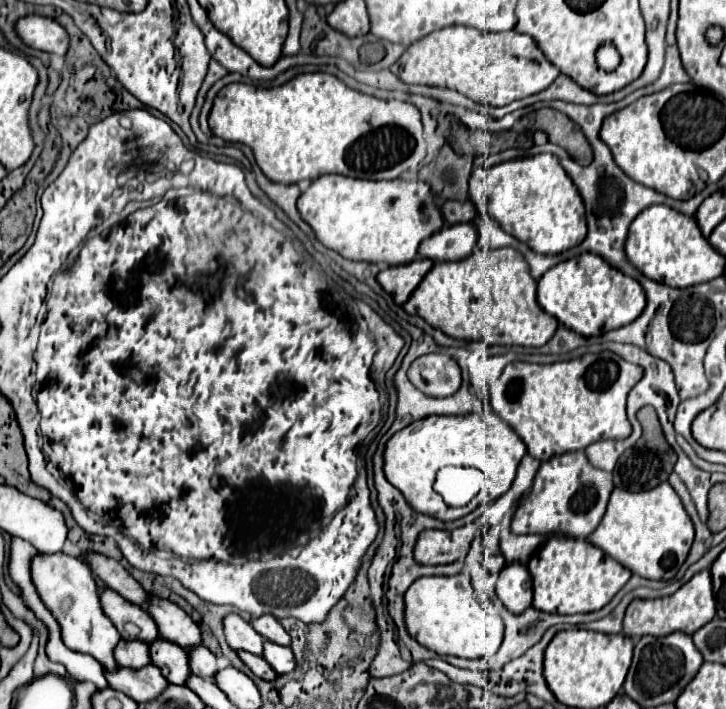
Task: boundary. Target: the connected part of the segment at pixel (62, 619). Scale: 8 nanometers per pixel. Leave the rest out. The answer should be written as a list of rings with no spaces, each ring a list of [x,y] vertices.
[[[57,552],[51,556],[41,554],[31,564],[31,576],[37,584],[37,592],[41,600],[47,602],[47,608],[53,612],[53,616],[61,624],[63,642],[67,644],[67,648],[81,654],[91,654],[105,666],[105,670],[117,672],[119,664],[115,660],[115,646],[119,644],[121,634],[103,612],[91,568],[81,560],[63,552]]]

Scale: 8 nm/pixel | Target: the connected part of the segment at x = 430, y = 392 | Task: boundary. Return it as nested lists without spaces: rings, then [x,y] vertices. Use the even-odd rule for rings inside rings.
[[[425,354],[417,358],[409,372],[409,380],[421,392],[433,398],[445,398],[459,390],[461,386],[461,368],[447,354]]]

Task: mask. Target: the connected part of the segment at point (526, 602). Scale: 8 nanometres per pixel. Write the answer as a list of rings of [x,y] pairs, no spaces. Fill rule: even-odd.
[[[521,562],[507,564],[497,580],[497,596],[515,614],[531,606],[531,574]]]

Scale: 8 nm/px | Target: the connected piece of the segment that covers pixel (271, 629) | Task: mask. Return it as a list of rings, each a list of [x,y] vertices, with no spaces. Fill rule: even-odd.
[[[261,616],[261,618],[253,618],[251,626],[257,628],[257,632],[267,638],[269,642],[275,642],[279,646],[291,646],[291,636],[285,632],[285,628],[281,628],[281,624],[273,618],[273,616]]]

